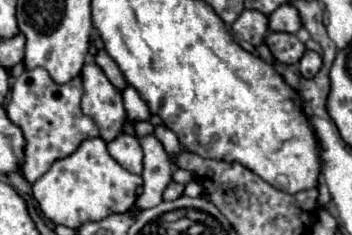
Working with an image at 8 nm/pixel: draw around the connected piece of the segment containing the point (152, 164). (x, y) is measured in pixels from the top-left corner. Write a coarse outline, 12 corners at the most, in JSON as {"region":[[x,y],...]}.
{"region":[[154,135],[142,137],[144,191],[134,205],[160,205],[172,161]]}

